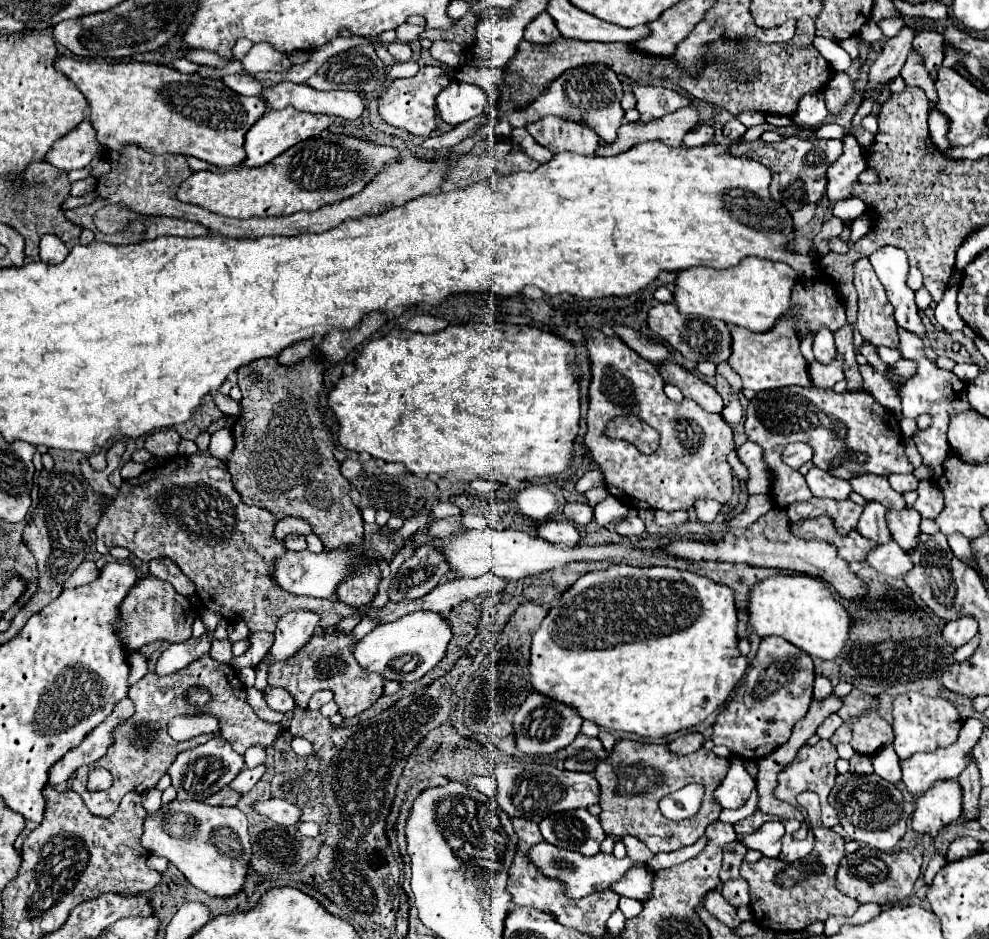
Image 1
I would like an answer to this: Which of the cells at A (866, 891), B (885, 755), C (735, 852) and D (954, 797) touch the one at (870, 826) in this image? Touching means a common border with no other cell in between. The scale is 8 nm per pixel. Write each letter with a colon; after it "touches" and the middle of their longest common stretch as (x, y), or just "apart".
A: touches (879, 849)
B: touches (884, 779)
C: apart
D: touches (913, 809)

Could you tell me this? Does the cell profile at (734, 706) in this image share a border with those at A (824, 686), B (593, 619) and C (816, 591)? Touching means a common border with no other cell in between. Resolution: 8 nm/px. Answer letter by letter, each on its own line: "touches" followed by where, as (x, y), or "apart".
A: touches (813, 685)
B: touches (739, 680)
C: touches (790, 643)

